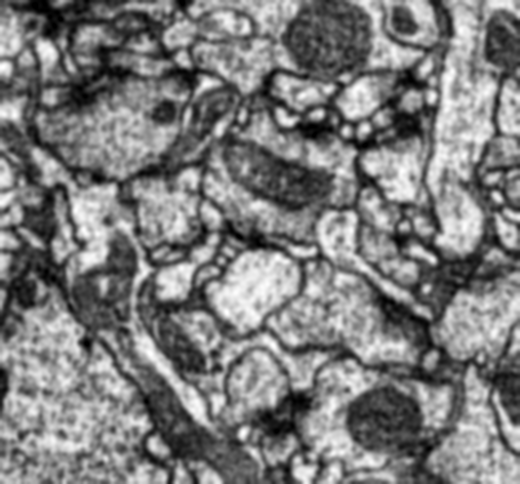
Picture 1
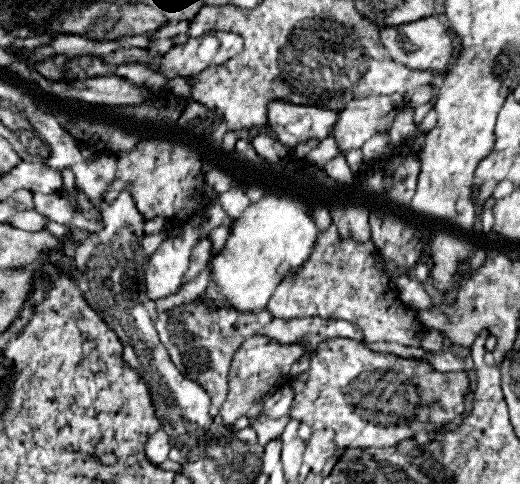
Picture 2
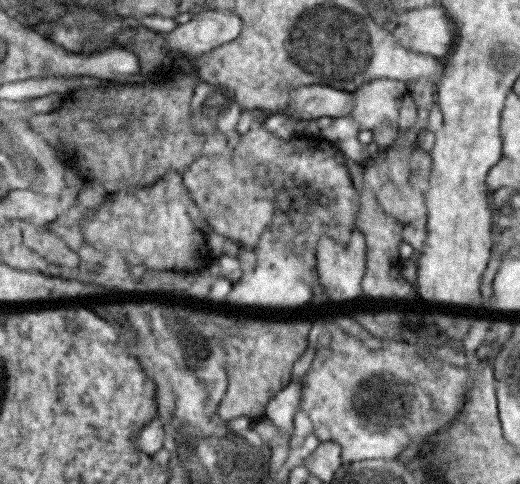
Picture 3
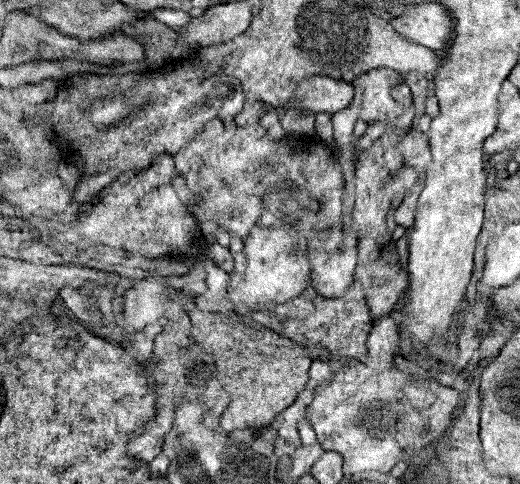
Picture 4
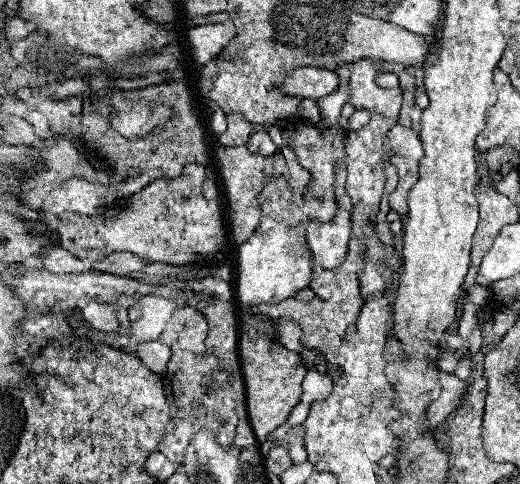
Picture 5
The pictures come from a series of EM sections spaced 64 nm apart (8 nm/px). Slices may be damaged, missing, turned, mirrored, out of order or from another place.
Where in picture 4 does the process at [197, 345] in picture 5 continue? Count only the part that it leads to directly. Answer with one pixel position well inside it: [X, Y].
[177, 319]

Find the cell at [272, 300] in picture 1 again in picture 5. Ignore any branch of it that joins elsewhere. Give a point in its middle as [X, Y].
[275, 265]

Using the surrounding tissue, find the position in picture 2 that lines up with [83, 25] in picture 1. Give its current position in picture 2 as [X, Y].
[70, 60]

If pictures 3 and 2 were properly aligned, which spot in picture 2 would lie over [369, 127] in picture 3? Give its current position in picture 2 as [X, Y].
[359, 146]

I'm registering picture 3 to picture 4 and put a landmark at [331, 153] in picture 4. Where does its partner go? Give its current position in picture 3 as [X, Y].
[338, 152]

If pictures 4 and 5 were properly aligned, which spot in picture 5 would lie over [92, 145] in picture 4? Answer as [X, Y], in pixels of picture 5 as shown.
[121, 154]

